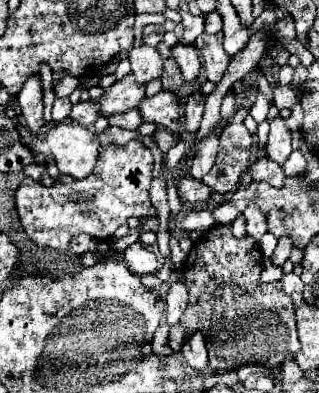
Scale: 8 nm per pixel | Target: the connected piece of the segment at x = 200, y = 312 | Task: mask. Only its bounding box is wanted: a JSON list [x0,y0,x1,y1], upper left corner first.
[179,224,301,372]

